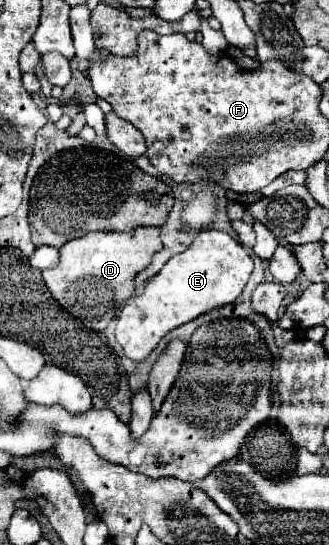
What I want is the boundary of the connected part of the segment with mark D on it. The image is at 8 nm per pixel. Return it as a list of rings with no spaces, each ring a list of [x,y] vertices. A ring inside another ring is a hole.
[[[135,228],[129,232],[89,232],[81,238],[75,238],[61,246],[61,262],[53,270],[45,270],[43,278],[53,294],[53,298],[75,318],[79,318],[91,330],[105,330],[111,318],[115,316],[117,308],[121,308],[129,296],[135,292],[135,276],[151,264],[155,252],[163,248],[159,238],[159,228]]]

